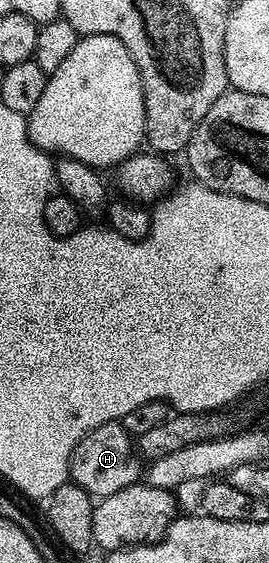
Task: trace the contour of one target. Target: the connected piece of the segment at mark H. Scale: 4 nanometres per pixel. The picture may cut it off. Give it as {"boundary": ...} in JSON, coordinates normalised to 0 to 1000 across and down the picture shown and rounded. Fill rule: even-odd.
{"boundary":[[[439,748],[338,758],[331,769],[290,785],[260,813],[257,849],[286,865],[364,886],[446,876],[446,869],[476,869],[517,856],[532,844],[535,822],[506,799],[502,774],[483,773]]]}

